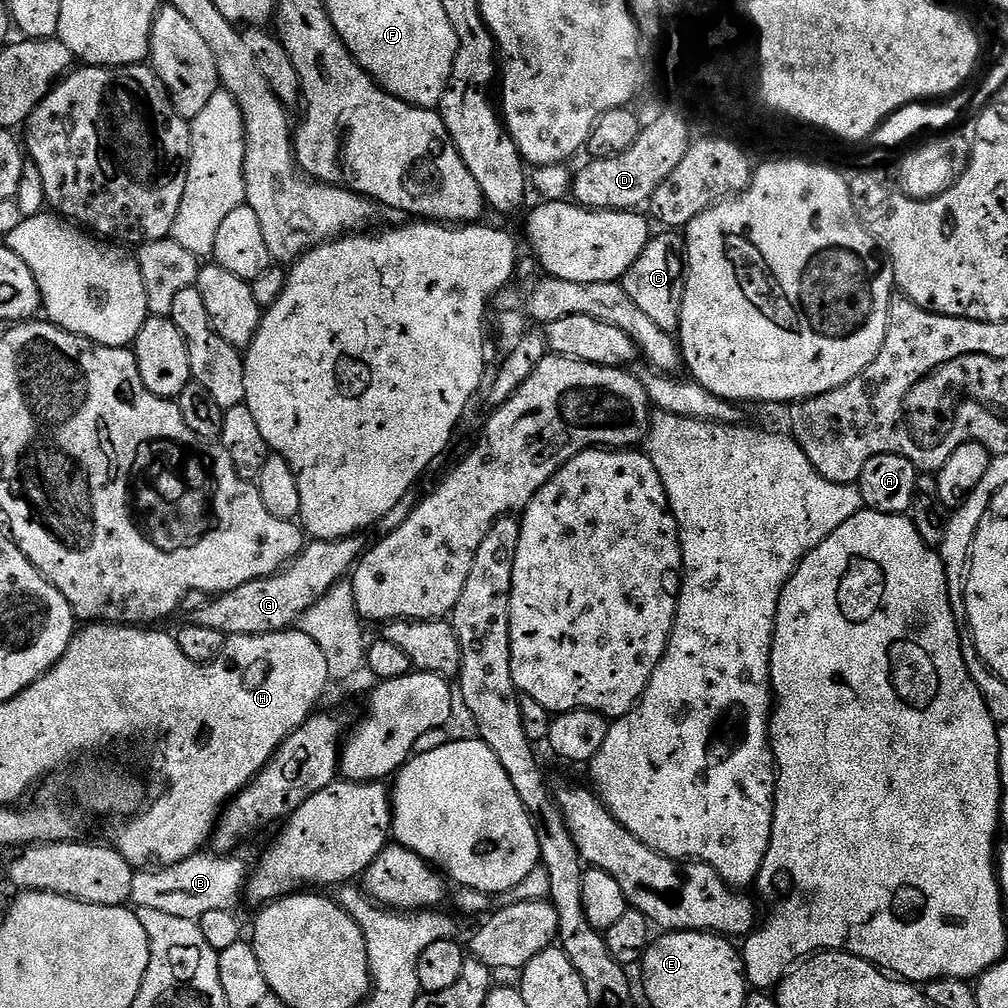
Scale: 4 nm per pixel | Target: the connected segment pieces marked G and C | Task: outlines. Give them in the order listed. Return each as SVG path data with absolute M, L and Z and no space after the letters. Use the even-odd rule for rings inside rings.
M355 535L347 536L344 540L317 540L309 543L295 560L276 575L265 576L263 580L251 580L234 590L209 599L208 604L202 606L202 610L191 613L191 623L198 626L210 626L210 630L218 630L226 638L229 636L261 636L267 632L283 632L291 629L304 611L310 610L335 583L345 579L355 568L357 560L366 551L366 544L363 544L360 539L359 535Z
M660 230L649 239L646 250L638 254L638 262L630 266L622 281L626 294L638 306L638 310L654 321L662 330L676 334L680 330L680 303L684 301L684 277L686 275L686 244L676 230Z

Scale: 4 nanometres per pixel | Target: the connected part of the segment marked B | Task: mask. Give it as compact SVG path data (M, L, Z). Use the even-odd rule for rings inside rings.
M214 852L206 853L196 853L172 867L137 871L131 887L131 903L137 909L157 910L161 911L162 914L171 914L176 918L186 918L197 922L203 914L208 914L213 910L235 911L240 900L243 901L246 892L248 866L234 858L235 856Z

